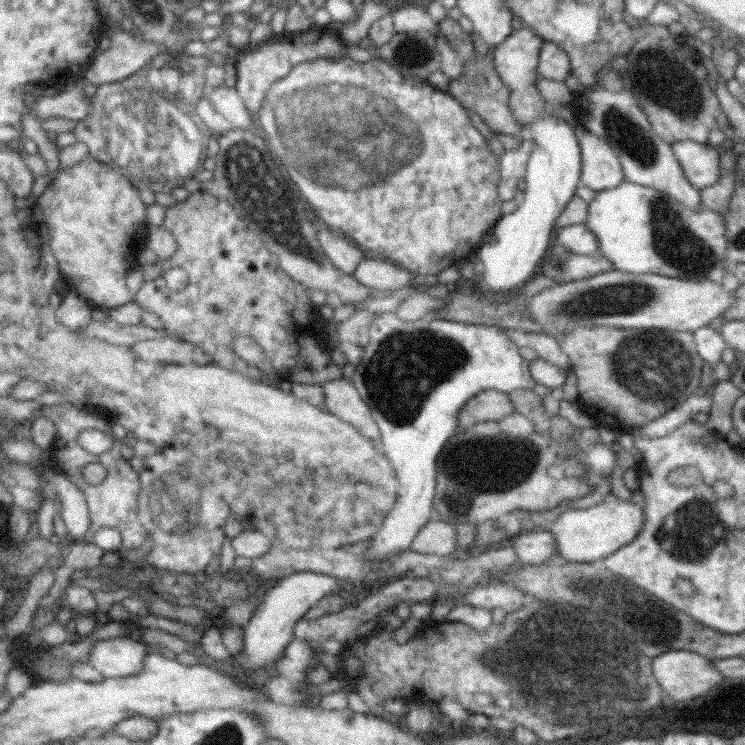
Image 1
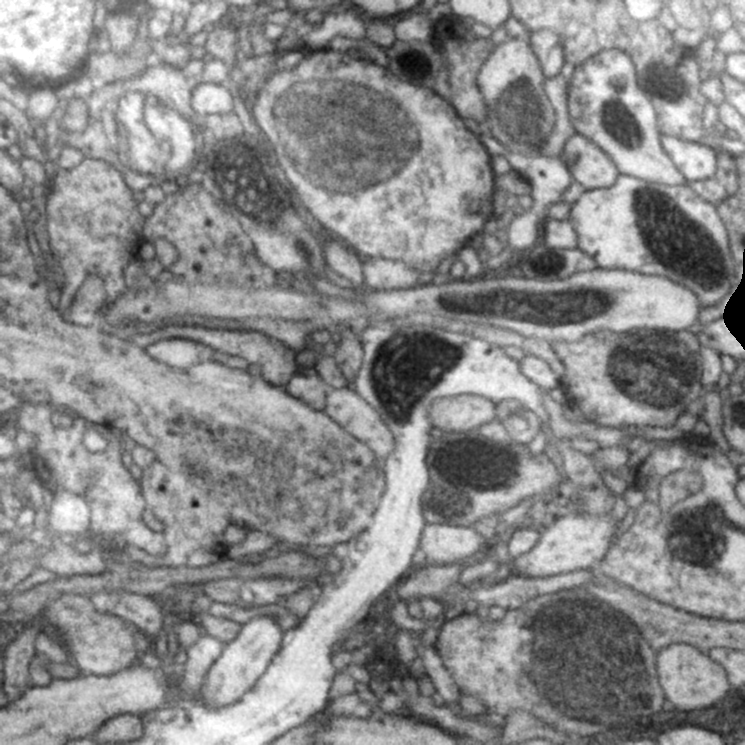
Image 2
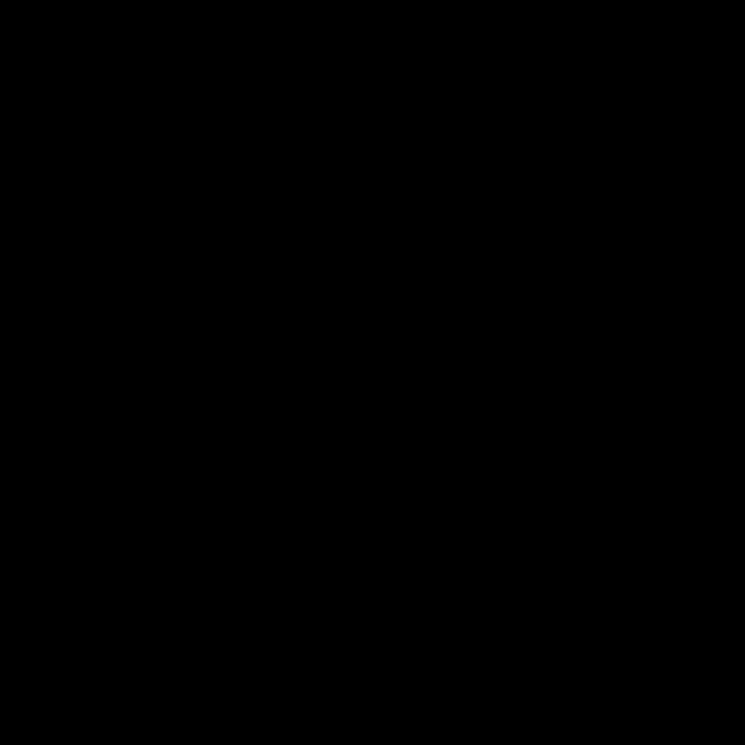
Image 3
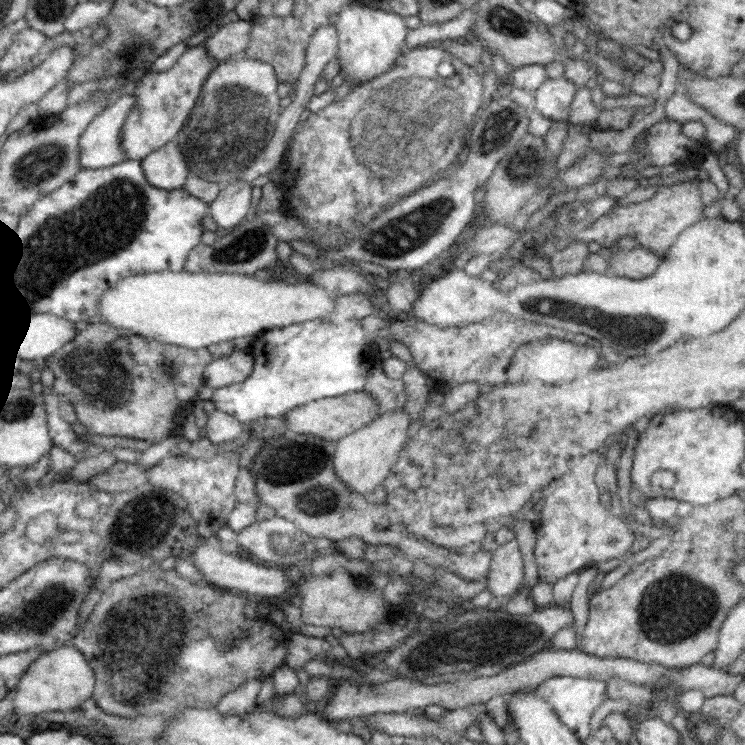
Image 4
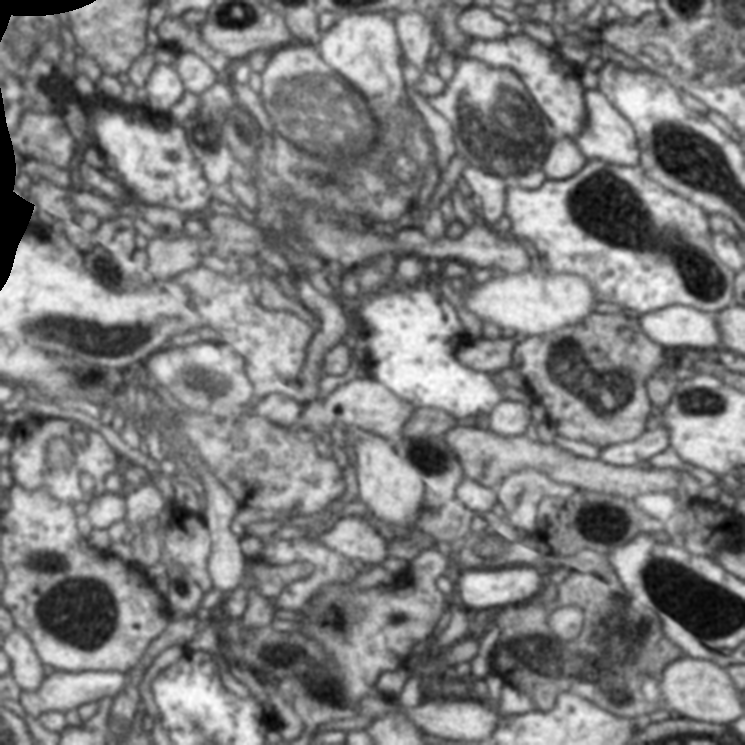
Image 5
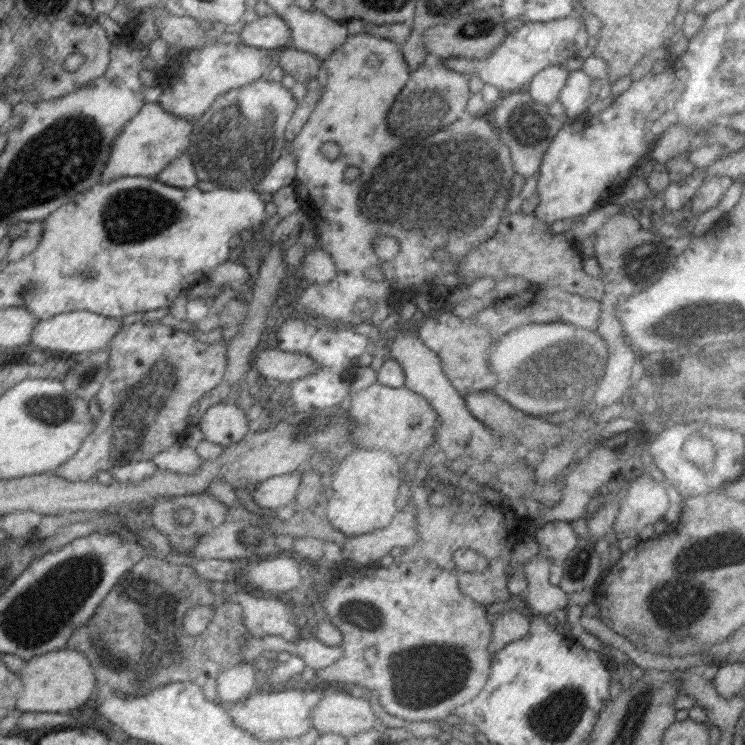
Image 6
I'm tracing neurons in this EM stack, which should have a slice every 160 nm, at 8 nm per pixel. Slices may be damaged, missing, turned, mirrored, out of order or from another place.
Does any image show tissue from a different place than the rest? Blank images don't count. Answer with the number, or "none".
none

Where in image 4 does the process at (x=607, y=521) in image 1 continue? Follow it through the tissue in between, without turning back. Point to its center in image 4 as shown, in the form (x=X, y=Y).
(x=228, y=571)

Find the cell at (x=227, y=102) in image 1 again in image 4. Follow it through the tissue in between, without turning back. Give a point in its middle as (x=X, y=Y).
(x=554, y=98)

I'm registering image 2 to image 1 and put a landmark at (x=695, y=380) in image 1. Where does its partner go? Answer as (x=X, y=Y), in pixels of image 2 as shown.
(x=695, y=380)

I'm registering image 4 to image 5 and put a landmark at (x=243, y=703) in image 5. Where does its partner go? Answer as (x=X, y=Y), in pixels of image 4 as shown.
(x=513, y=695)

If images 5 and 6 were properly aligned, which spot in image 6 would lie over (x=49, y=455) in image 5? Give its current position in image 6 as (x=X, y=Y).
(x=707, y=447)

